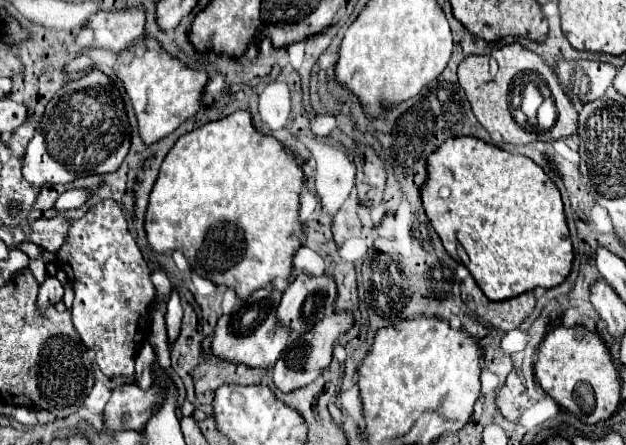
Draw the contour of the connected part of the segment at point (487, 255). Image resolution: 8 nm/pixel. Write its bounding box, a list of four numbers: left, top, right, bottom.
[423,137,575,299]

